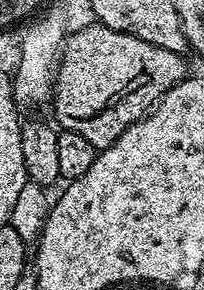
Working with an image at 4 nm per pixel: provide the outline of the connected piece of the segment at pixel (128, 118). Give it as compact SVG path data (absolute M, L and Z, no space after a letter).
M90 22L90 27L74 30L66 39L61 53L61 61L57 64L57 80L53 83L51 108L57 114L58 128L79 133L91 141L91 145L104 149L114 143L131 125L135 125L176 83L187 78L185 71L185 55L180 51L163 49L159 45L151 45L134 35L104 27L102 23Z

